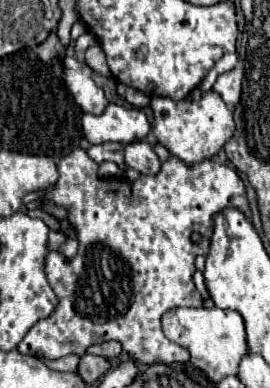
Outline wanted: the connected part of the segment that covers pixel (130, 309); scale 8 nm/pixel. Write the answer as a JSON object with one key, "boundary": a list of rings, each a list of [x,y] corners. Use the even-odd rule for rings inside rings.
{"boundary":[[[76,148],[58,162],[58,174],[60,176],[54,186],[26,194],[24,202],[38,200],[40,196],[48,206],[66,208],[66,220],[76,232],[78,254],[72,260],[64,260],[58,252],[50,252],[46,256],[46,278],[58,298],[58,306],[48,318],[38,320],[28,330],[18,350],[24,354],[42,354],[46,358],[62,358],[68,354],[82,356],[92,344],[116,340],[128,356],[142,364],[190,362],[188,350],[164,336],[160,318],[166,310],[176,306],[204,306],[204,300],[194,284],[194,258],[196,248],[208,248],[212,236],[212,214],[232,206],[250,218],[244,182],[236,170],[214,160],[204,160],[188,168],[170,156],[158,174],[140,176],[136,182],[130,182],[124,178],[102,178],[98,174],[98,164],[90,160],[82,148]],[[194,232],[200,234],[198,242],[192,240]]]}

